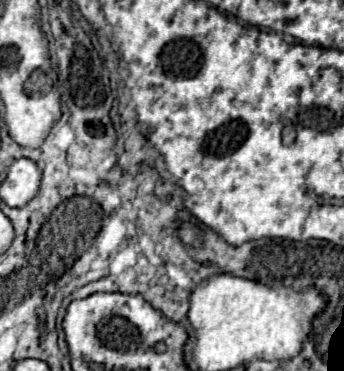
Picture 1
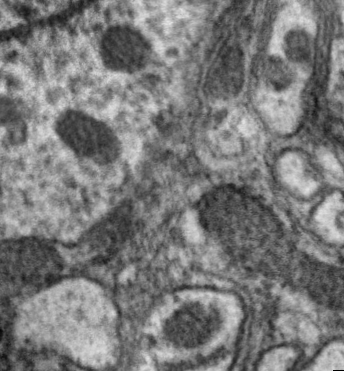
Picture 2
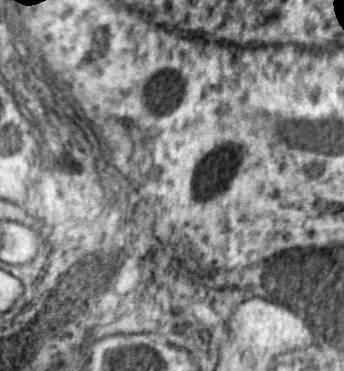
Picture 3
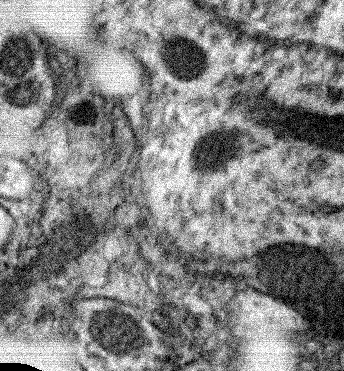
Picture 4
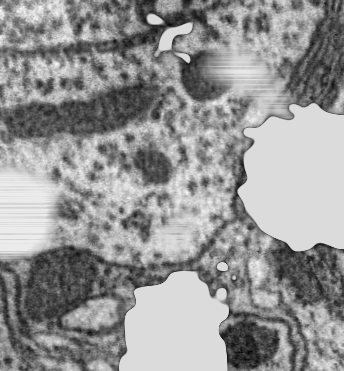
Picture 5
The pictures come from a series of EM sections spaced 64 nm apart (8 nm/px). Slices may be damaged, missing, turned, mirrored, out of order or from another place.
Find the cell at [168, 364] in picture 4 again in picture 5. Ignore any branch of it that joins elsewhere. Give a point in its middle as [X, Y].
[238, 362]

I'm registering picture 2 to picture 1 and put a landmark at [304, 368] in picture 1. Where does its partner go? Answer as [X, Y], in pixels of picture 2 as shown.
[5, 366]

